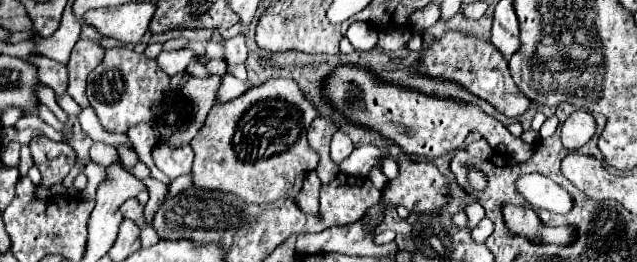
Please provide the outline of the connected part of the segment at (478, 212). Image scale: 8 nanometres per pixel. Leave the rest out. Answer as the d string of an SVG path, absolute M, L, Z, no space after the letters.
M471 203L467 205L467 217L469 217L469 227L475 227L479 223L479 219L485 217L485 209L479 203Z

